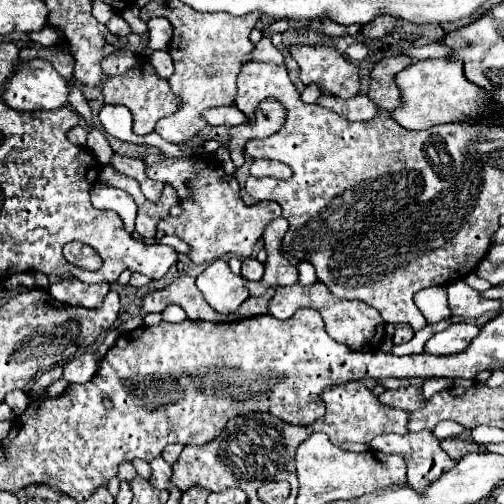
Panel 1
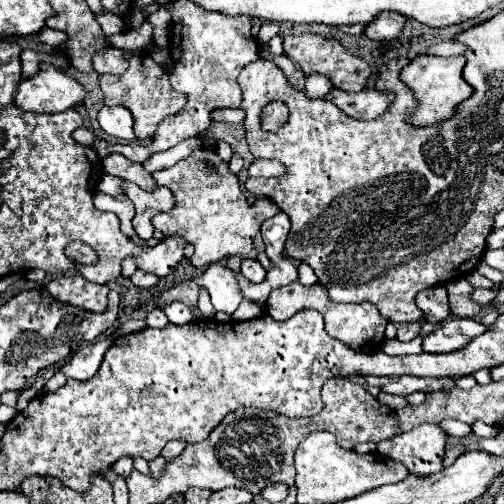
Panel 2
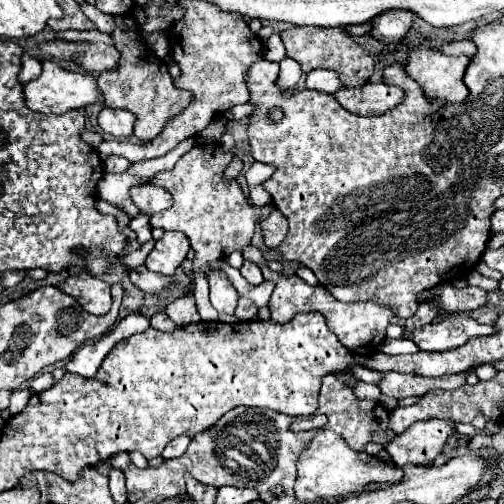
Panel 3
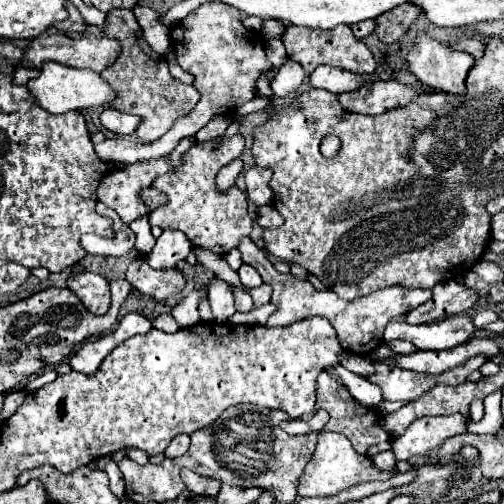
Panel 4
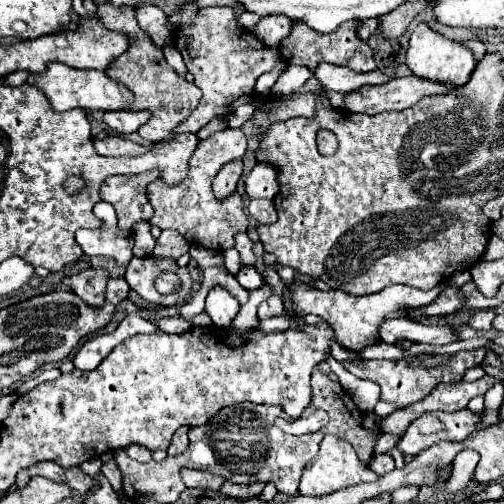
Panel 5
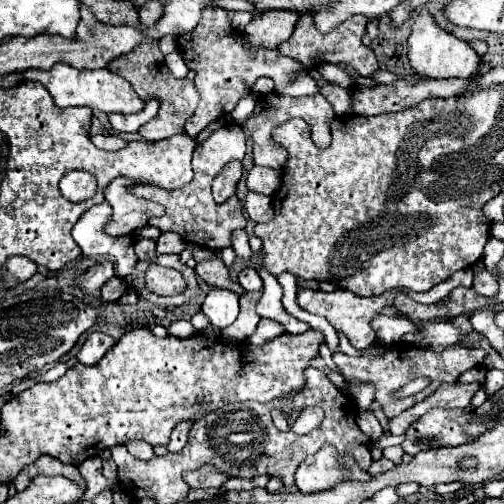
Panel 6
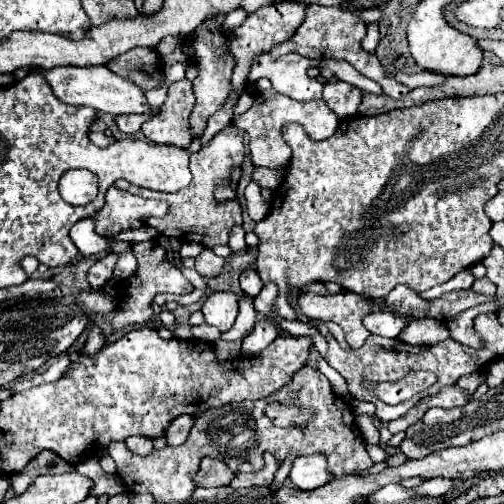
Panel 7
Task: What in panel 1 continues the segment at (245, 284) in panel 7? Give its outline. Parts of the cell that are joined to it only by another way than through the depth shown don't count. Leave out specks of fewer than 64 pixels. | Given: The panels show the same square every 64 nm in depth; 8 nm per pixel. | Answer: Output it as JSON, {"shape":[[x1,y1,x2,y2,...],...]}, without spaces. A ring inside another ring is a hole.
{"shape":[[256,258,242,260,242,276,246,280,260,280,262,274,264,274,264,264,260,264]]}

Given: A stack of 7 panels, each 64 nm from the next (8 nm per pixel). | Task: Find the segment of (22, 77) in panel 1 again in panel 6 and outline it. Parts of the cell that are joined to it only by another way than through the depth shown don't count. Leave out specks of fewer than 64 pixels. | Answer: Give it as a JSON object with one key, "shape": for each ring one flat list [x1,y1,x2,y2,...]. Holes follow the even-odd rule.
{"shape":[[54,64,50,70,36,70,30,68,28,72,22,72,26,80,38,80,42,82,48,92,54,98,54,104,58,108,66,106,88,106,92,110,102,110,106,114,118,112,118,114,136,114,144,110,144,100,134,92,132,84,128,84,124,78,114,76,108,68,100,70,76,70,68,64]]}

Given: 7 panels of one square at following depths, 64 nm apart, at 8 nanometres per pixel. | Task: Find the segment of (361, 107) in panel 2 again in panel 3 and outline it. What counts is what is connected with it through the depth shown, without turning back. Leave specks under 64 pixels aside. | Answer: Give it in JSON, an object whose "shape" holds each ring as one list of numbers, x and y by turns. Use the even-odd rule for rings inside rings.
{"shape":[[366,82,362,88,344,88,338,90,334,96,340,102,340,106,352,114,380,116,396,108,404,100,404,90,388,86,384,82]]}

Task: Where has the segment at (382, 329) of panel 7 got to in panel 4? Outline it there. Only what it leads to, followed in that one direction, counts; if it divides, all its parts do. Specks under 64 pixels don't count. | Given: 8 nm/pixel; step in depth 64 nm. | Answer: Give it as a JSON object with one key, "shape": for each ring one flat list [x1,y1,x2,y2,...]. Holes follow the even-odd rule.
{"shape":[[452,316,432,324,408,324,404,320,388,322,384,330,384,340,408,340,420,350,450,350,458,344,464,344,474,332,474,324,466,316]]}

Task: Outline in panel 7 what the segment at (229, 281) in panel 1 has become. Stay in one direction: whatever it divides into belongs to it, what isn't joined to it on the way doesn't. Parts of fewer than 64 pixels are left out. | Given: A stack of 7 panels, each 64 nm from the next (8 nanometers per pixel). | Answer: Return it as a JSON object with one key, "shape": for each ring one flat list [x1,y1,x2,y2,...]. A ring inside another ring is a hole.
{"shape":[[214,292,202,304,206,324,216,326,220,332,228,332,238,314,238,298,232,292]]}

